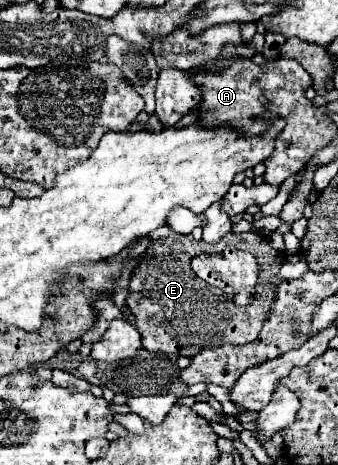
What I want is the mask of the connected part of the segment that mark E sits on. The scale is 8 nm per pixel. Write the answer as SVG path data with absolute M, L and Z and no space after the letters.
M248 231L240 235L228 233L224 235L224 239L220 239L220 243L216 243L216 249L224 249L224 245L232 245L252 253L260 267L256 299L248 307L236 307L228 297L224 297L220 289L204 283L194 275L190 267L192 257L188 257L188 253L182 253L182 247L190 247L190 245L206 247L208 243L194 241L192 235L178 235L178 233L170 233L168 237L152 241L150 247L140 257L136 269L132 271L126 305L136 317L136 329L142 335L142 345L148 351L156 351L156 353L192 357L196 355L196 351L202 349L252 343L258 337L264 319L274 305L276 289L280 285L278 271L286 255L270 247L266 237L262 237L256 231Z

